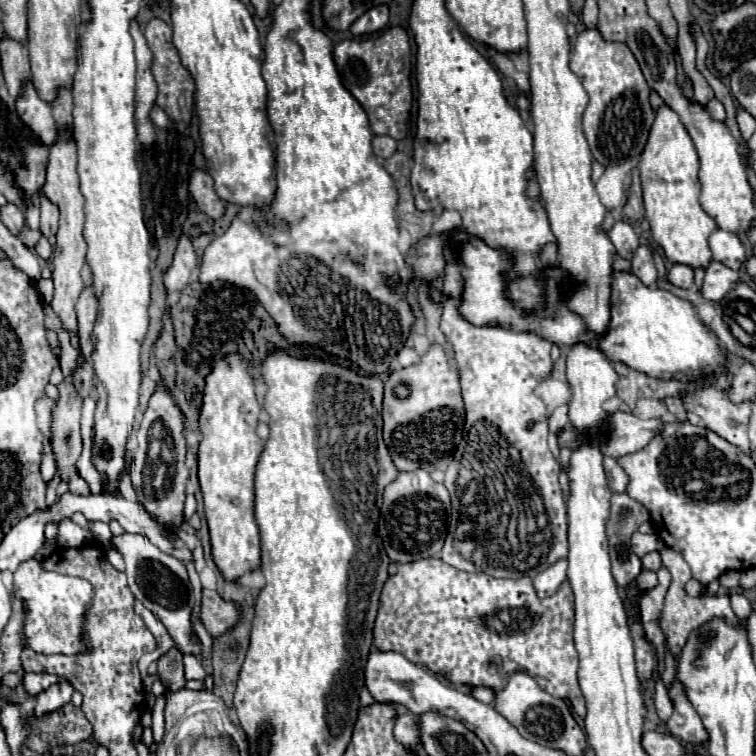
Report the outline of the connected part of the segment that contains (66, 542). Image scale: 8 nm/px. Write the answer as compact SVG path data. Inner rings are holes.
M69 518L59 524L57 542L59 542L61 548L79 548L79 546L91 542L93 538L95 538L93 532L79 528L79 526L77 526L73 520L69 520Z

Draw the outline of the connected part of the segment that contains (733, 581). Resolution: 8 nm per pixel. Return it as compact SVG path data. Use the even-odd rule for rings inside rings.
M727 570L719 576L719 584L727 590L735 590L739 586L739 576L741 576L739 570Z

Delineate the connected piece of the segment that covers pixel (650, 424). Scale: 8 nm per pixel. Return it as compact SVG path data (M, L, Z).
M613 412L609 416L611 436L603 444L603 454L621 458L625 454L637 452L651 442L663 430L665 422L661 418L639 418L631 412Z

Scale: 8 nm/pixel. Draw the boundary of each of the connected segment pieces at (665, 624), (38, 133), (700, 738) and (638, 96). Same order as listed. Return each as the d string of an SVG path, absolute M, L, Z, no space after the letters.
M665 546L661 550L661 558L663 558L663 564L671 572L671 586L667 590L665 606L663 606L663 614L661 614L661 630L665 634L667 646L669 646L675 660L679 660L679 656L683 652L683 644L687 642L689 632L695 630L699 624L705 624L707 620L713 620L713 618L727 620L727 624L741 624L741 620L735 616L735 612L729 606L729 596L727 594L721 594L721 596L703 596L701 594L701 596L695 596L695 598L687 596L685 582L687 582L687 576L691 576L691 570L689 570L687 562L683 560L683 556L679 556L679 552Z
M25 82L21 94L17 96L17 112L21 120L29 126L35 138L43 144L51 144L55 140L55 120L51 114L51 106L37 94L33 82Z
M673 680L671 688L669 688L669 698L673 700L673 706L675 706L675 712L667 722L671 734L675 738L695 744L695 746L705 744L707 732L703 728L703 722L701 722L699 714L695 712L695 708L691 706L691 702L687 700L687 692L679 680Z
M583 30L571 54L571 70L581 76L589 94L589 104L583 112L583 132L593 158L603 166L637 162L647 144L655 112L649 104L651 88L631 50L621 42L605 42L597 30Z

